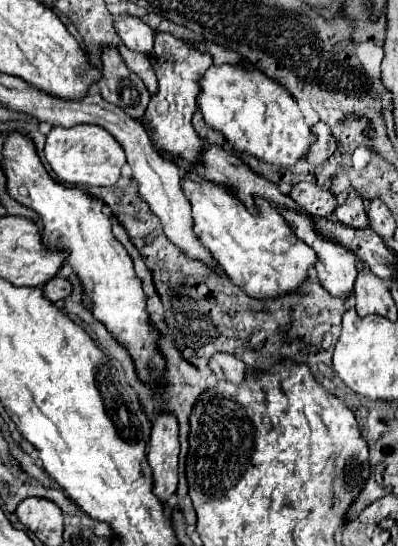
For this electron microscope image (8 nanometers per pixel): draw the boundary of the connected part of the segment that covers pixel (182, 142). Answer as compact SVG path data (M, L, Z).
M157 33L155 47L149 53L149 57L151 57L151 65L157 75L159 87L157 87L157 93L149 101L149 107L145 109L141 123L151 143L155 145L157 153L161 153L163 157L173 155L175 159L199 163L203 155L203 143L191 125L191 117L197 111L197 97L201 93L201 77L213 65L213 59L205 53L191 49L185 41L169 33Z

